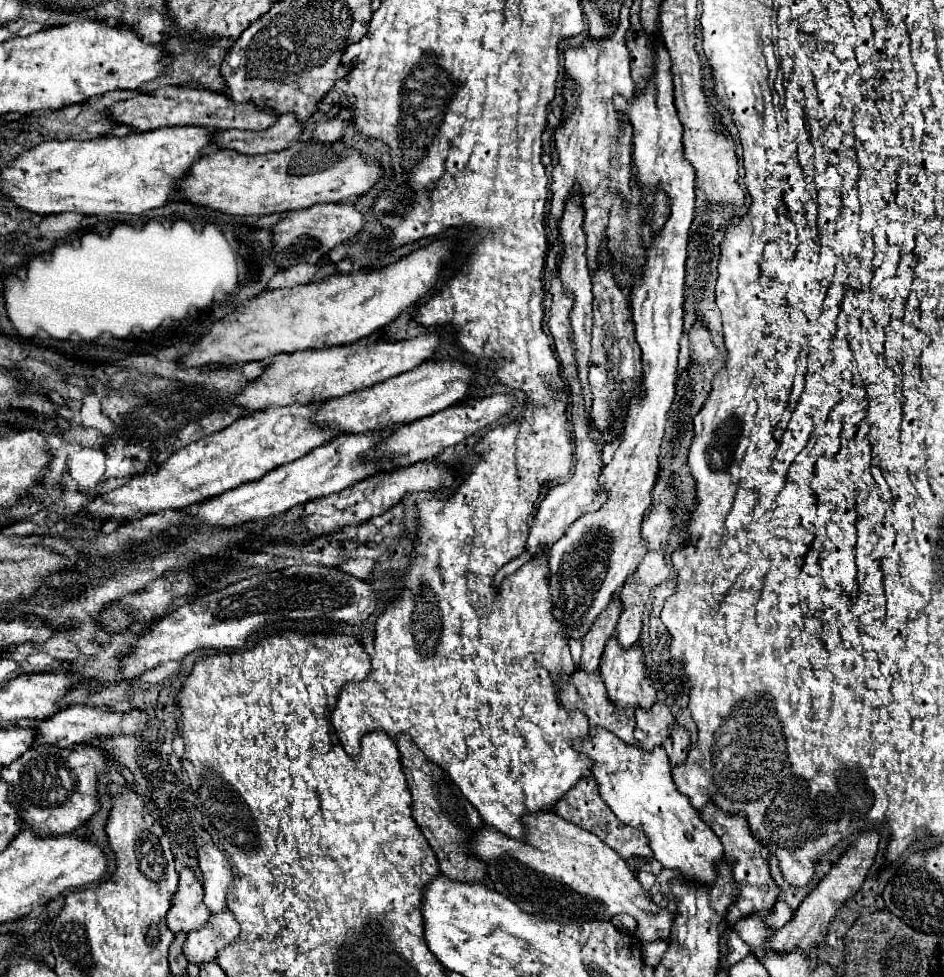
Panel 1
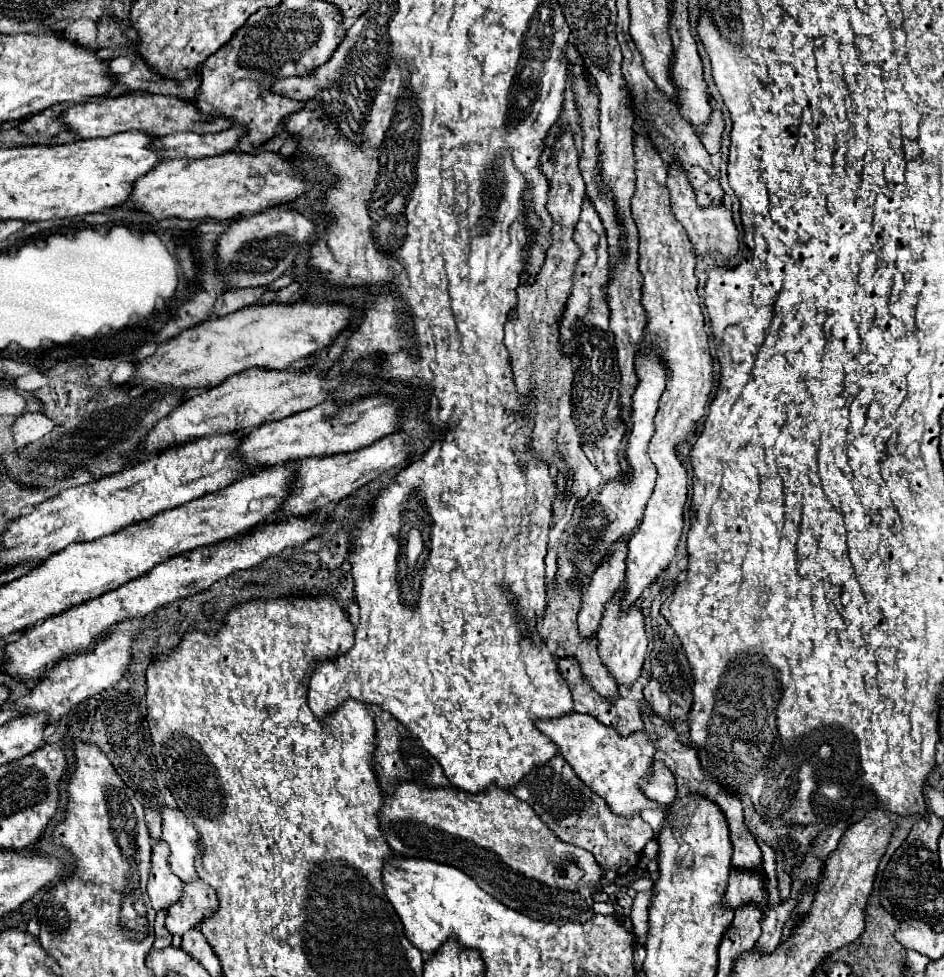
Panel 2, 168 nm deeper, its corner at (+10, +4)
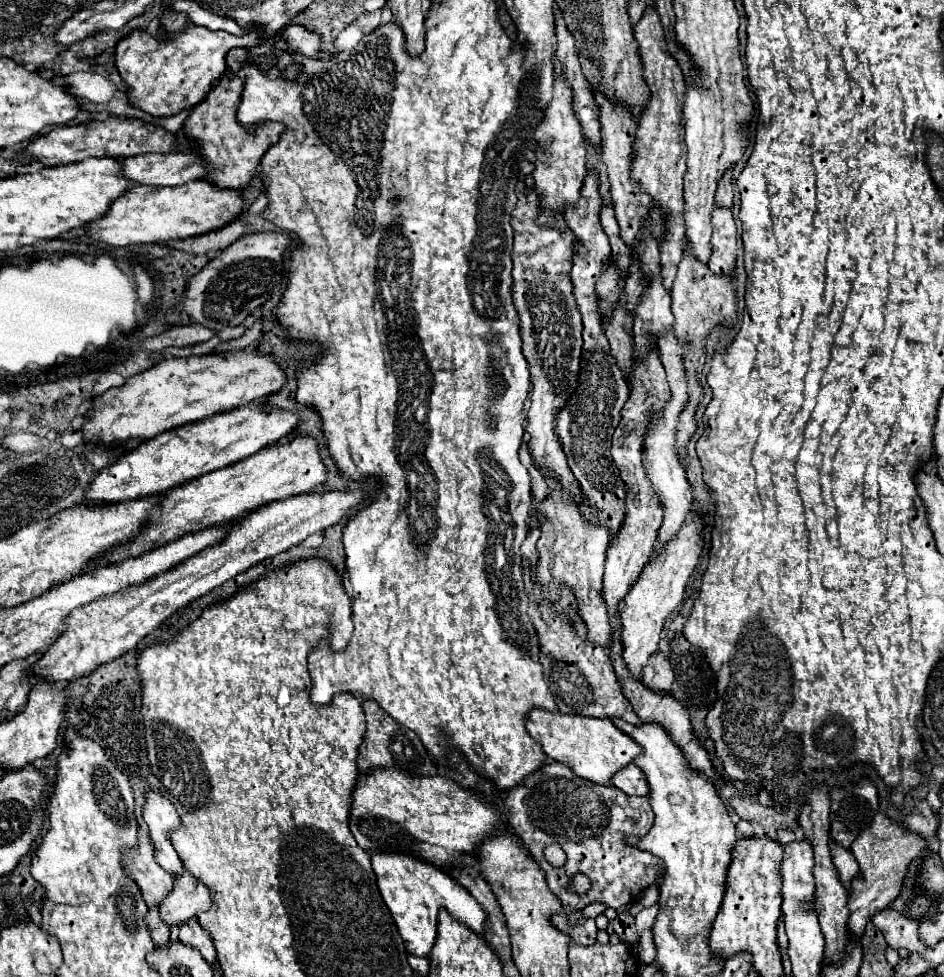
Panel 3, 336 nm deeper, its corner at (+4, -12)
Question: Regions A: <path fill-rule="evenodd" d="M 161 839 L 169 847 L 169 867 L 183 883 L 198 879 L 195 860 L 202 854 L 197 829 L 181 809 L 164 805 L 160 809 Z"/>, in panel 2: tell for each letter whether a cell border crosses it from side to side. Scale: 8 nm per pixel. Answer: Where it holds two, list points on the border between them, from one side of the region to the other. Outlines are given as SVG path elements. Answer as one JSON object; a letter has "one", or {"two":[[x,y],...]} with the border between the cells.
{"A":"one"}

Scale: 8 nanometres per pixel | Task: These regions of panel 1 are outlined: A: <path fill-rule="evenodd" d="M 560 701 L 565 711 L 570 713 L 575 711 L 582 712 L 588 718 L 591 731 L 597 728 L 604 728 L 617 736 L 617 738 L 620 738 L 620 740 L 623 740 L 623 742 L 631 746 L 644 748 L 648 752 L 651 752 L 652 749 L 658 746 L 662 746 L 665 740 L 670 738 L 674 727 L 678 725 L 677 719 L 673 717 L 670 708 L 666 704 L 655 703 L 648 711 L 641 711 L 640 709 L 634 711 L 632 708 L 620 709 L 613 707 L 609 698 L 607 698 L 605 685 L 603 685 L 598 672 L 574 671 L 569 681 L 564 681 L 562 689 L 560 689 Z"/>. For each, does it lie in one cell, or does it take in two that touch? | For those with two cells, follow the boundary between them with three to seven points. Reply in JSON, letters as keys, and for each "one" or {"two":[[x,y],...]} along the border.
{"A":{"two":[[634,711],[633,734],[640,746]]}}

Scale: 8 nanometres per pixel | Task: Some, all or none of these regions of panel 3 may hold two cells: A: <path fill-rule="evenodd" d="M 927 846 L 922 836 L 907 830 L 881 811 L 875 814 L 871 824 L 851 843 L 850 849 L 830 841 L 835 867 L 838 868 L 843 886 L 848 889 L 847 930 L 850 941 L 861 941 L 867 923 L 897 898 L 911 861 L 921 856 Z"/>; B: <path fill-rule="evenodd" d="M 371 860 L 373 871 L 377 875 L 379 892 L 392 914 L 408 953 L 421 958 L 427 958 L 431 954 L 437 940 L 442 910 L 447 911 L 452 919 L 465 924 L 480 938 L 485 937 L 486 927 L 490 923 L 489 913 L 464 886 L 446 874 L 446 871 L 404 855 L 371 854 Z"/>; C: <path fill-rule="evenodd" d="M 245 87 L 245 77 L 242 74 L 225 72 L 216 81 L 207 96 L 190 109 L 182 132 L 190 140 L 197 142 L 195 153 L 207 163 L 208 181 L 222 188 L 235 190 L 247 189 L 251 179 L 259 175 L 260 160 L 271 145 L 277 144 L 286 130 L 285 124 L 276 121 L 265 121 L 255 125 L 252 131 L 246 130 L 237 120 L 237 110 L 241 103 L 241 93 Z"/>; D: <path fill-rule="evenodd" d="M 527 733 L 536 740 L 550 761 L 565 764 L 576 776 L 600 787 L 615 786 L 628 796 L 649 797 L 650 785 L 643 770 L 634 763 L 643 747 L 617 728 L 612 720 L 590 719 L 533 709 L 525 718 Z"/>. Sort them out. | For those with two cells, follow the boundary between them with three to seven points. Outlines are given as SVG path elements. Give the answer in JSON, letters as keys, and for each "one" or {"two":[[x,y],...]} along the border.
{"A":{"two":[[850,849],[849,851],[858,865],[858,872],[850,880],[848,888]]},"B":"one","C":"one","D":{"two":[[634,763],[629,763],[613,776],[612,782],[614,784]]}}

